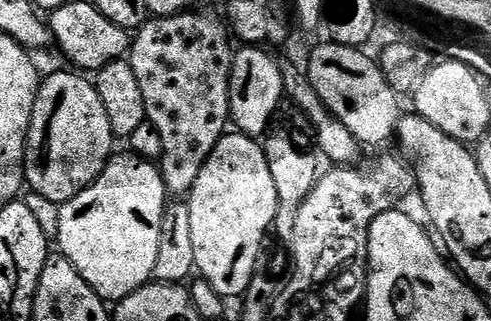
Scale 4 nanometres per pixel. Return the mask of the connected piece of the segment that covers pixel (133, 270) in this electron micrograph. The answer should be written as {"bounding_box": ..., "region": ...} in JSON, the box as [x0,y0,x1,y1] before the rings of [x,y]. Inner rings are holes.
{"bounding_box":[55,152,167,304],"region":[[[132,152],[118,153],[110,157],[103,172],[83,192],[79,192],[69,202],[60,203],[59,232],[55,246],[60,257],[74,266],[87,280],[87,284],[102,300],[116,304],[146,285],[153,277],[155,260],[159,257],[159,228],[163,224],[167,195],[161,179],[160,169]]]}

